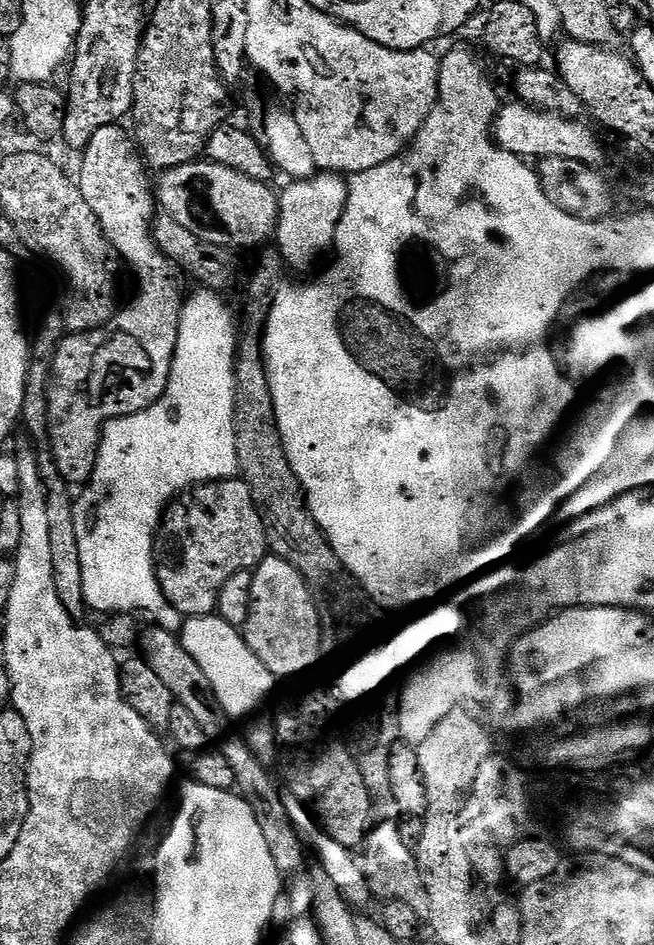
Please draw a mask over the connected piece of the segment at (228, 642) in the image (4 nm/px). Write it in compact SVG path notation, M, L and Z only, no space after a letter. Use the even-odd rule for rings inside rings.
M216 614L187 617L182 623L182 630L178 632L179 642L197 664L217 707L232 720L250 717L258 706L256 690L264 684L264 667L244 643L241 631Z

